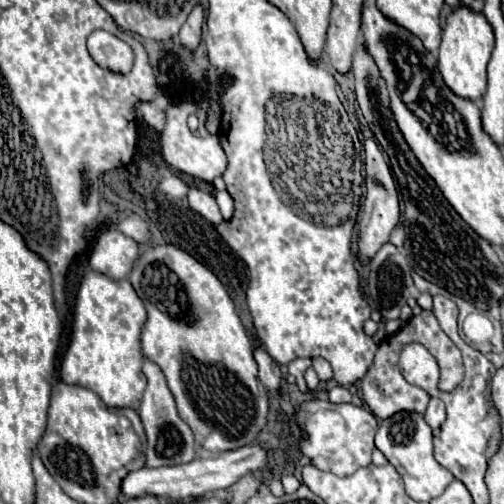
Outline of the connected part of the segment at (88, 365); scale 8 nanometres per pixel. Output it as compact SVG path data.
M87 271L77 291L73 335L61 361L61 379L93 391L107 407L139 409L147 385L147 377L141 371L141 329L145 321L145 305L127 279L111 281L101 273Z

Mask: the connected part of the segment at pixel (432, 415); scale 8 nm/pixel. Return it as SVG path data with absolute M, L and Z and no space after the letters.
M431 399L429 401L427 411L425 411L425 421L431 429L441 427L441 423L445 421L445 405L443 405L441 399Z

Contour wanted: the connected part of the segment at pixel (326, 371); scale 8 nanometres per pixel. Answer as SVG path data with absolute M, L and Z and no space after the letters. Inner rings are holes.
M315 357L313 359L313 369L317 371L321 381L329 381L333 377L333 369L331 369L331 365L323 357Z

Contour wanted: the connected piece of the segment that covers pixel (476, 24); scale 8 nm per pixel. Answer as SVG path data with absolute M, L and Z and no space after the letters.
M467 7L455 9L447 17L447 25L443 29L443 39L437 57L437 69L447 83L447 87L473 103L481 101L487 91L487 63L493 51L493 29L483 17L483 13L475 13Z

